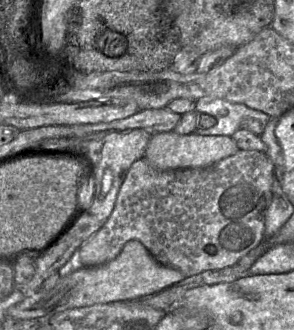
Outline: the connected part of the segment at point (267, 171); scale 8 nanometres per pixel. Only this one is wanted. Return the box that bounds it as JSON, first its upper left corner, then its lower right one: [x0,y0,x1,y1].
[79,149,275,277]

